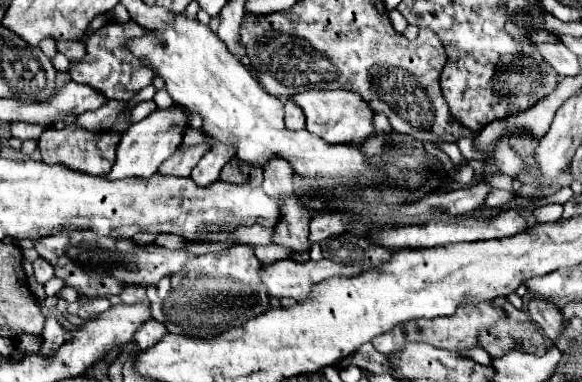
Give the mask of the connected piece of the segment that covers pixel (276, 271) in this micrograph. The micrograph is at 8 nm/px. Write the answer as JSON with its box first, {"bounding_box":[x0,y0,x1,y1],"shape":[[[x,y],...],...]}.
{"bounding_box":[260,258,344,301],"shape":[[[325,258],[319,261],[310,259],[304,263],[284,259],[264,265],[260,271],[262,283],[268,289],[268,297],[274,299],[292,297],[296,301],[304,299],[312,291],[312,285],[334,275],[344,275],[344,273],[338,271],[338,265],[334,261]]]}

